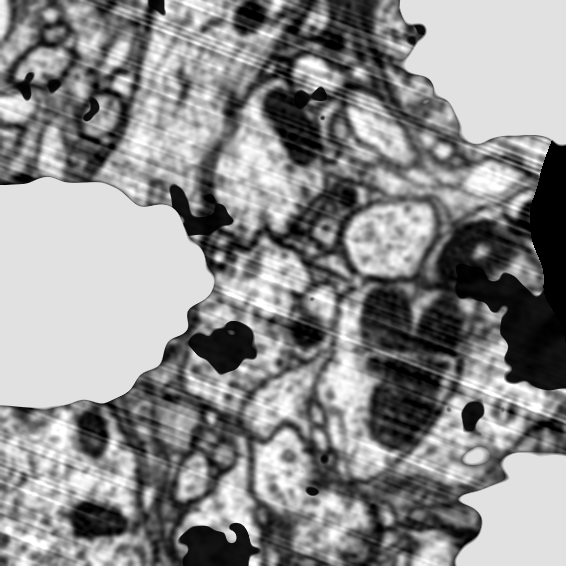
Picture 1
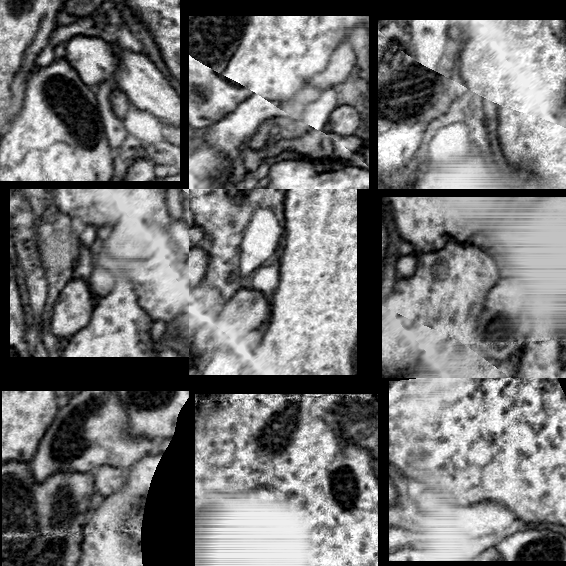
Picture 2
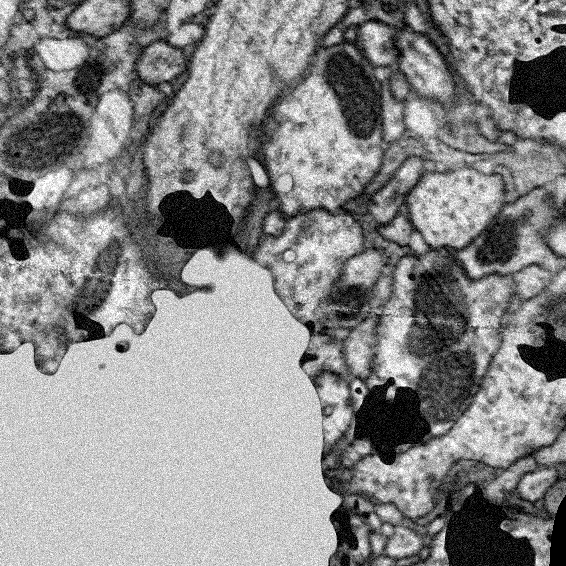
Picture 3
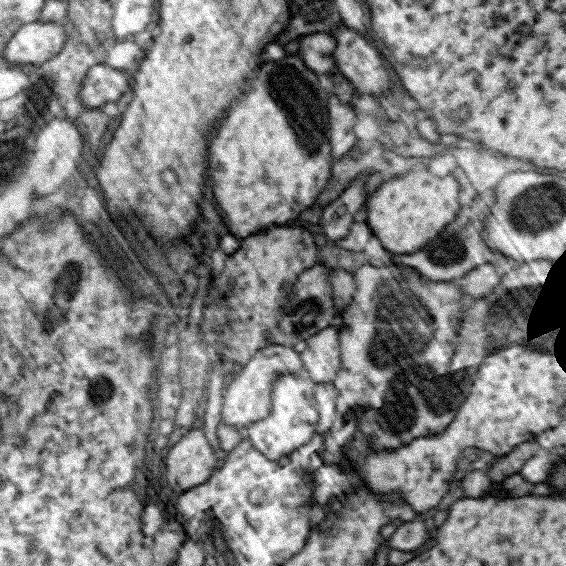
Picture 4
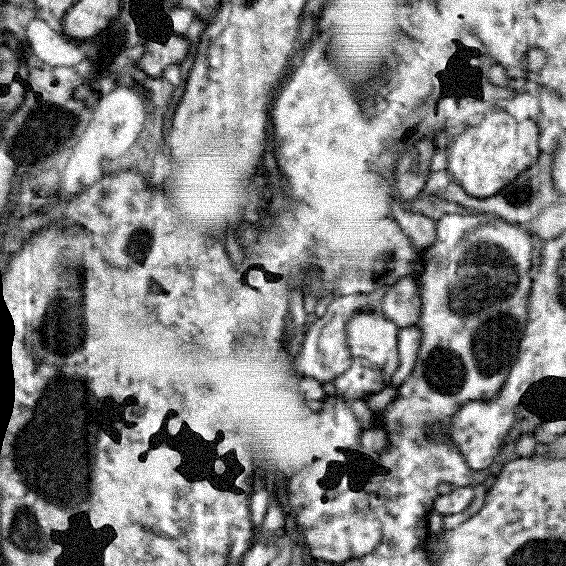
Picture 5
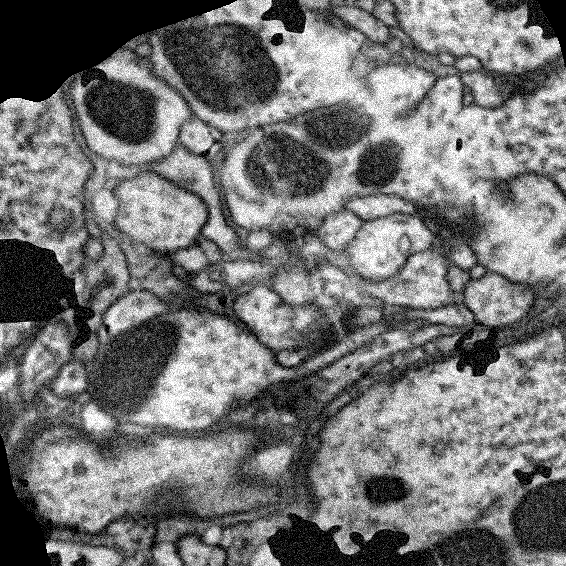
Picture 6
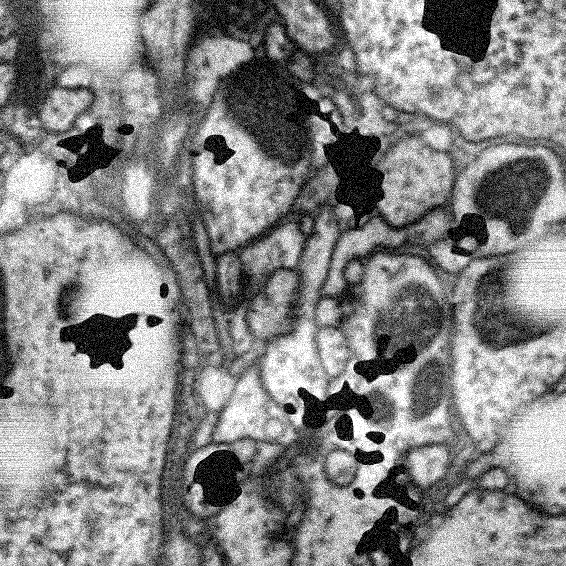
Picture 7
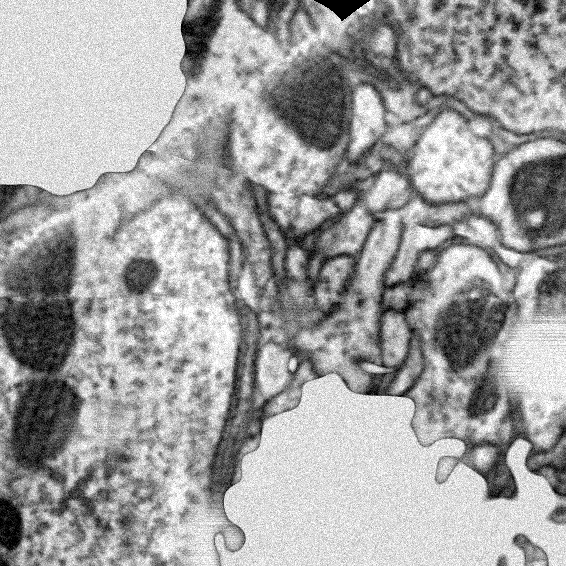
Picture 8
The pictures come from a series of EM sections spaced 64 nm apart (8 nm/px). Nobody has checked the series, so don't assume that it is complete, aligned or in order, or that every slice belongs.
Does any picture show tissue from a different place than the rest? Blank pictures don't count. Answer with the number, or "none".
none

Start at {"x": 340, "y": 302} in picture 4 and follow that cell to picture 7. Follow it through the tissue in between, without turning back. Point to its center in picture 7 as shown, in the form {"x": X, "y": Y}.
{"x": 354, "y": 270}

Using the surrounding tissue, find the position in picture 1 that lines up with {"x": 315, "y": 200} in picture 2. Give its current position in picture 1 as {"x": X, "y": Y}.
{"x": 178, "y": 12}

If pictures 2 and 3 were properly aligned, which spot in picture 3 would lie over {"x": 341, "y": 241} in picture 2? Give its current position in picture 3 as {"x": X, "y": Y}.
{"x": 270, "y": 12}

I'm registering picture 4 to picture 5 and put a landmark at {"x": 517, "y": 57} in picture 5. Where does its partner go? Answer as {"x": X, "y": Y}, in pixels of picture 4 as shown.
{"x": 442, "y": 114}

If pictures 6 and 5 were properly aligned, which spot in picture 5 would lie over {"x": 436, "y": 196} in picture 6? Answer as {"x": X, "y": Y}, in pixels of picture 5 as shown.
{"x": 391, "y": 406}

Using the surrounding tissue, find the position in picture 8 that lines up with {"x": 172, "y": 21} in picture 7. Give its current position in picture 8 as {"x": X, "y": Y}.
{"x": 199, "y": 6}

